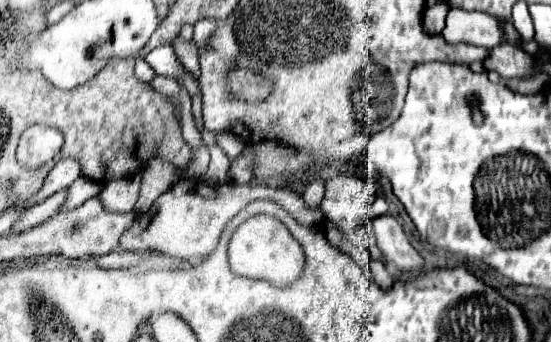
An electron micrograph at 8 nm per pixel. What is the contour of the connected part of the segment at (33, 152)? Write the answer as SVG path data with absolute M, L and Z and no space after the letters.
M40 124L30 126L24 130L18 144L18 152L16 152L18 164L30 170L40 168L60 152L62 142L64 138L60 130L54 130L50 126L40 126Z

